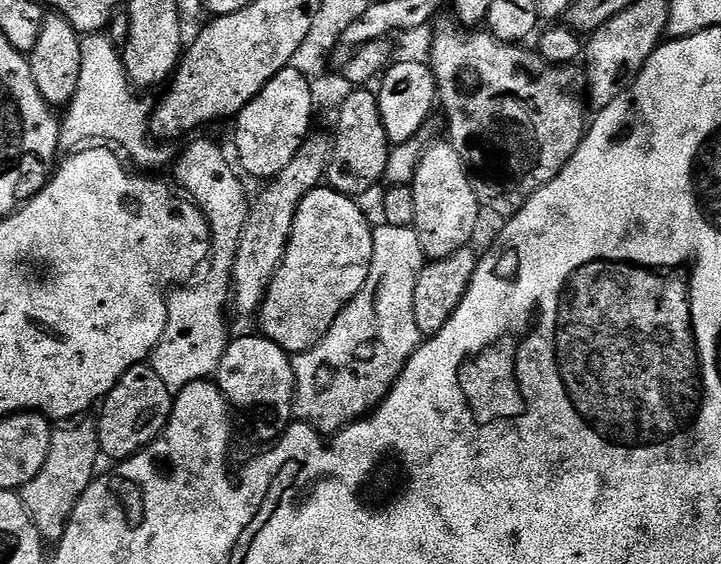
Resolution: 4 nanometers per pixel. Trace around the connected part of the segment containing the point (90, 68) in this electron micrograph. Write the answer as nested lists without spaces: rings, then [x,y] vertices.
[[[88,34],[81,39],[82,70],[78,74],[78,86],[72,99],[67,101],[68,113],[62,116],[62,128],[65,133],[76,132],[84,142],[107,142],[109,145],[124,144],[132,155],[131,163],[140,170],[160,170],[175,158],[175,147],[164,146],[159,152],[155,143],[150,141],[150,121],[153,105],[143,100],[141,93],[134,90],[124,69],[124,61],[117,45],[104,34]]]

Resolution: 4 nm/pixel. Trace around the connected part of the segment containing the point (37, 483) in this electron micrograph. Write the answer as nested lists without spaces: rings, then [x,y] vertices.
[[[72,422],[67,426],[57,427],[53,431],[52,445],[50,446],[50,454],[46,458],[46,466],[42,466],[38,478],[31,480],[26,487],[19,489],[18,492],[19,498],[26,506],[26,510],[34,522],[41,540],[45,542],[58,542],[64,537],[64,531],[68,525],[68,519],[72,516],[72,511],[76,509],[82,494],[86,494],[86,490],[92,485],[92,481],[98,472],[98,469],[96,469],[96,459],[101,459],[102,453],[95,423],[80,423],[84,422]]]

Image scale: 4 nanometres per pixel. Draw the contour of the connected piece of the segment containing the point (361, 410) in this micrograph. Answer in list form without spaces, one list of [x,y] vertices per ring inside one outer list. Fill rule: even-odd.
[[[381,223],[373,227],[374,258],[370,262],[370,274],[362,290],[344,308],[342,314],[330,326],[330,330],[310,352],[298,352],[294,356],[296,370],[296,399],[294,416],[297,421],[307,422],[319,430],[324,424],[337,424],[343,428],[353,420],[371,413],[376,405],[388,397],[388,391],[402,374],[406,362],[422,343],[418,322],[414,322],[414,285],[426,263],[420,248],[415,227],[403,228]]]

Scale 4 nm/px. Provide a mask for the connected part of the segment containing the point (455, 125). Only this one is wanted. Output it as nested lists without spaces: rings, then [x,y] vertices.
[[[437,19],[434,24],[436,33],[432,36],[430,67],[436,75],[439,107],[444,107],[444,116],[448,119],[447,143],[451,144],[458,158],[462,158],[480,207],[511,218],[539,188],[546,186],[563,170],[584,141],[586,88],[582,83],[581,69],[567,64],[551,64],[531,47],[503,44],[487,30],[465,30],[451,19],[442,19]]]

